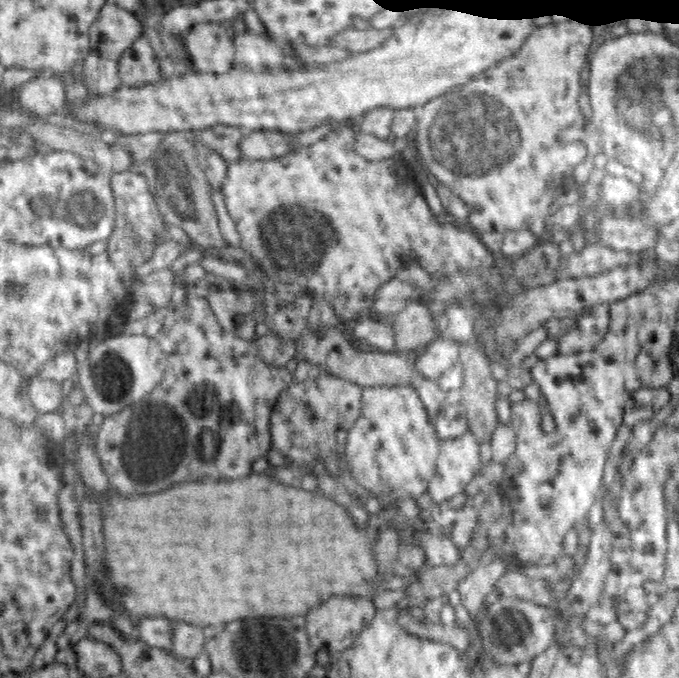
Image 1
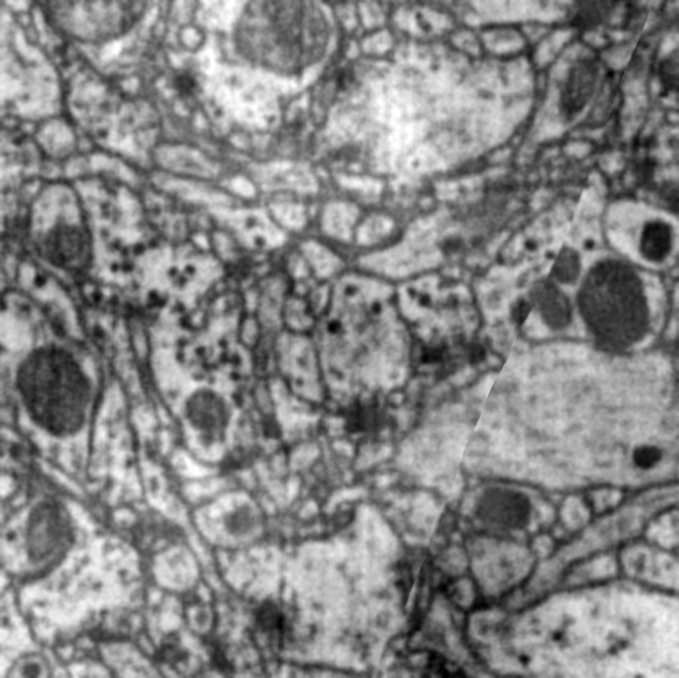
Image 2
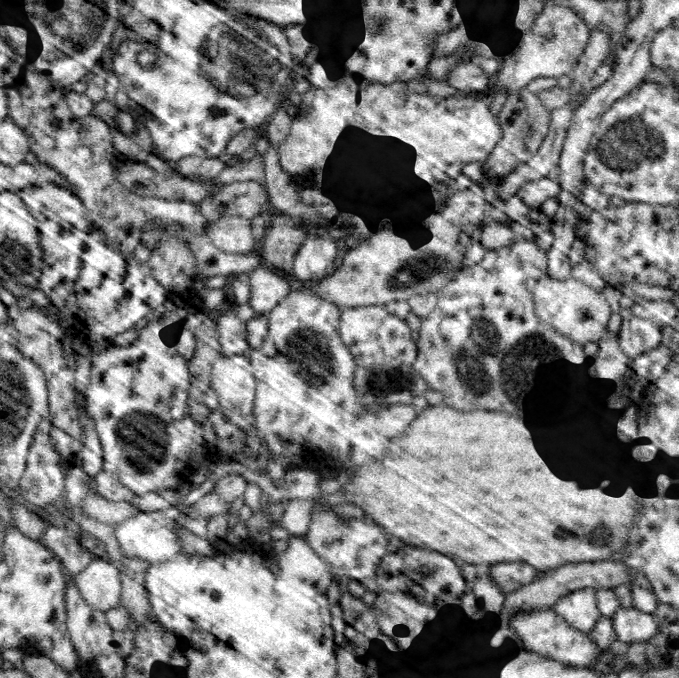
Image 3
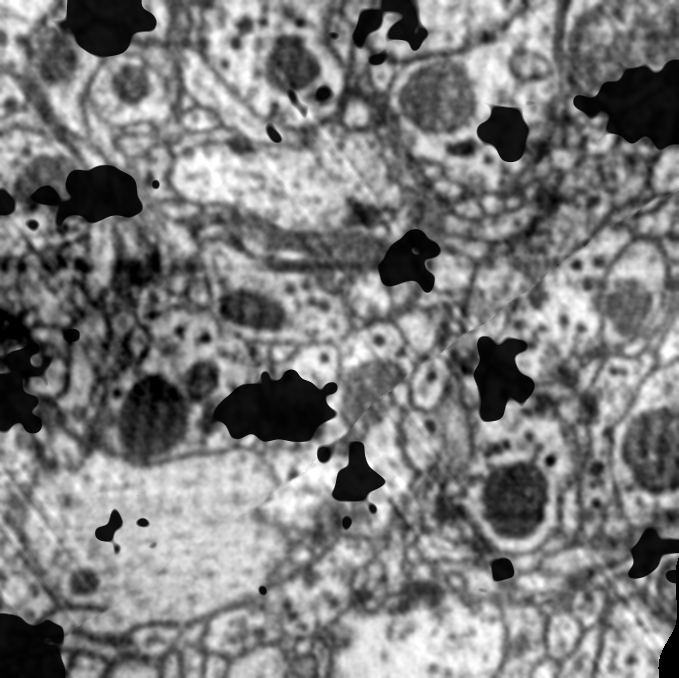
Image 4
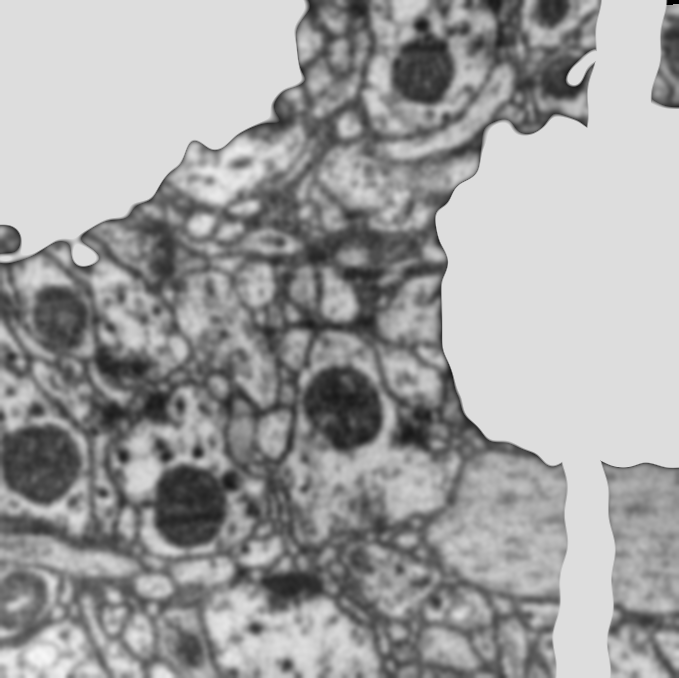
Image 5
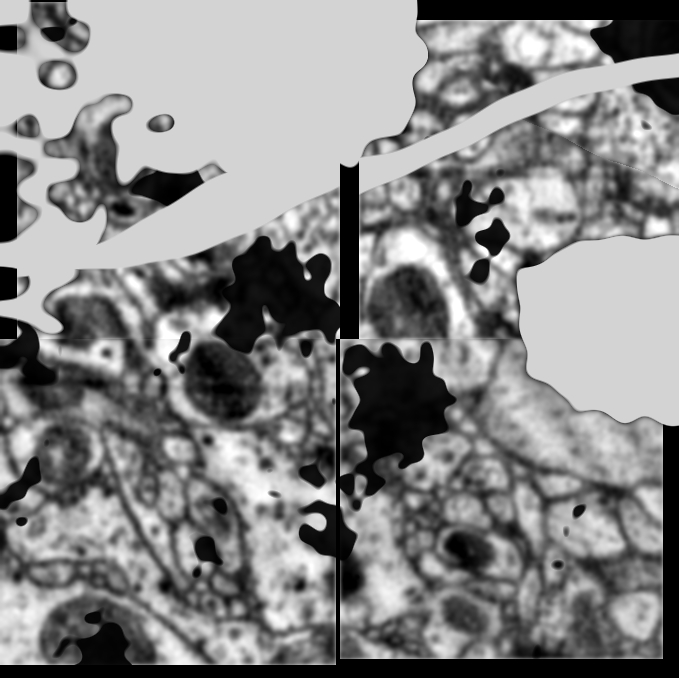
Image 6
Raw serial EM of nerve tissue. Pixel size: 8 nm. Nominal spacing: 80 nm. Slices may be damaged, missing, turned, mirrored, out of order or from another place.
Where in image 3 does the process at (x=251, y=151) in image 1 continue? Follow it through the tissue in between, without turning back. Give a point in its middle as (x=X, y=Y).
(x=470, y=77)

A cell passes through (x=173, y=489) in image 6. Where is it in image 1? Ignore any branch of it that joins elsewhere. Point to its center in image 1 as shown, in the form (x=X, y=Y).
(x=576, y=674)

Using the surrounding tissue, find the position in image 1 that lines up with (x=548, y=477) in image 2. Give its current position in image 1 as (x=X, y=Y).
(x=220, y=607)

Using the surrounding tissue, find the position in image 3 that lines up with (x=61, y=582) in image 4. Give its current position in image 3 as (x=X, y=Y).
(x=625, y=530)

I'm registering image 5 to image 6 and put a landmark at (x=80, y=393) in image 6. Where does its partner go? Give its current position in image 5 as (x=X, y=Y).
(x=45, y=533)

